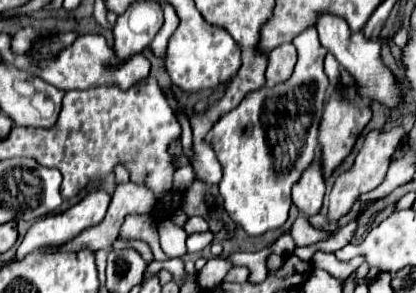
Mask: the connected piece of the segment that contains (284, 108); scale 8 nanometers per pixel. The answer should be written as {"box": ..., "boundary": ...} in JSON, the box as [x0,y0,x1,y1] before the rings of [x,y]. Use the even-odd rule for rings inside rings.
{"box":[207,27,329,235],"boundary":[[[315,27],[301,31],[293,39],[293,45],[299,53],[293,75],[275,87],[261,87],[249,93],[241,105],[221,117],[207,135],[223,165],[219,193],[225,201],[225,209],[247,235],[263,235],[271,229],[279,229],[287,221],[291,187],[297,177],[301,177],[301,169],[313,161],[317,149],[317,129],[329,85],[323,71],[325,49],[319,43]]]}

